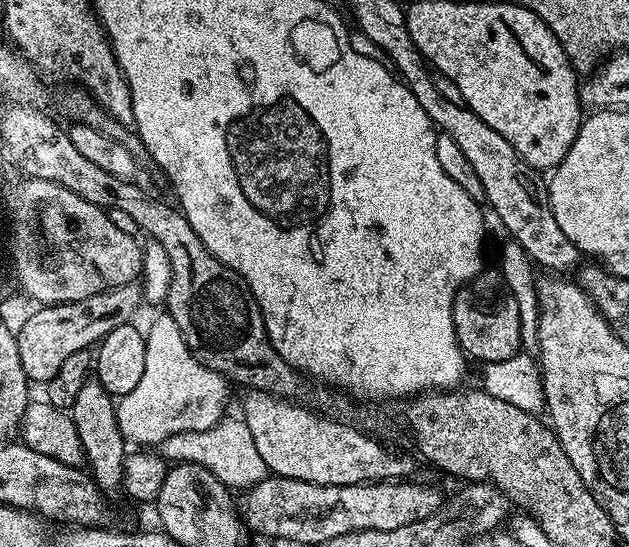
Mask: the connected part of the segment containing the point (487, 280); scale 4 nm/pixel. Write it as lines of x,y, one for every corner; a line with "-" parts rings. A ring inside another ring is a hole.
485,268
473,281
460,288
454,299
452,318
456,342
471,360
472,357
479,363
506,360
521,352
518,303
499,268

